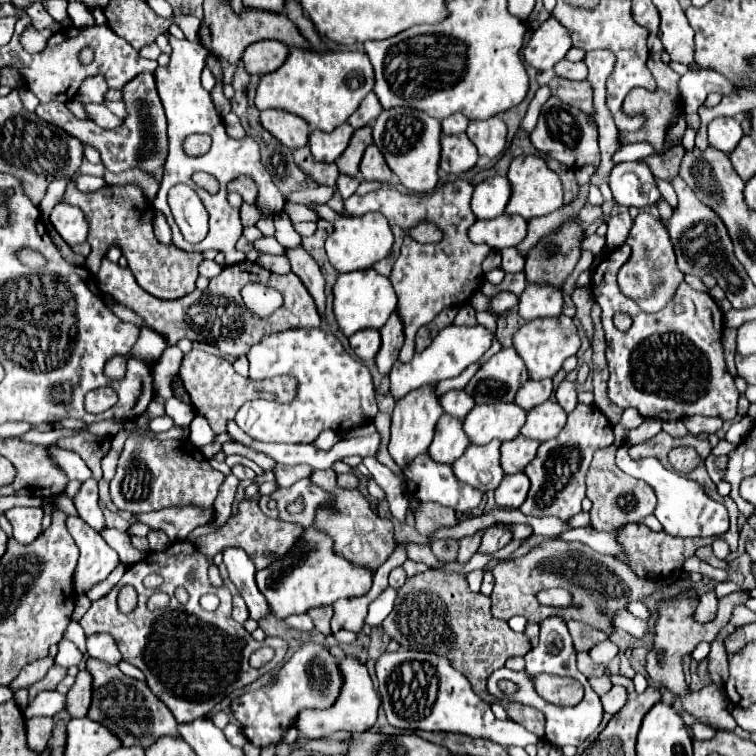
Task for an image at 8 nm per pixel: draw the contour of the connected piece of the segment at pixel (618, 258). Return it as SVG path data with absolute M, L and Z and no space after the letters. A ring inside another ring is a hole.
M620 245L618 249L614 249L612 253L606 255L606 259L596 267L594 275L592 275L592 297L594 301L600 305L602 309L602 325L604 325L604 333L606 333L606 343L608 343L608 369L610 379L608 379L608 399L618 405L620 409L626 407L634 407L640 411L642 417L652 417L652 419L662 419L662 421L678 421L690 415L712 415L712 417L720 417L724 421L732 421L736 417L736 409L738 409L738 389L734 385L734 377L728 373L726 369L726 361L724 361L724 347L722 347L722 329L724 329L724 315L720 311L720 307L716 305L716 301L708 295L708 293L700 293L694 291L688 283L682 283L674 295L674 299L678 299L678 295L682 295L682 299L686 301L686 307L702 307L702 311L686 311L688 315L688 323L702 323L702 351L694 351L694 355L686 355L686 331L682 331L682 327L678 327L678 323L674 323L674 319L670 321L646 321L650 319L650 313L640 311L640 307L632 301L626 299L616 283L616 273L618 267L622 267L626 263L626 259L630 257L630 247L628 245ZM616 313L628 313L632 317L632 327L628 331L618 331L612 323Z

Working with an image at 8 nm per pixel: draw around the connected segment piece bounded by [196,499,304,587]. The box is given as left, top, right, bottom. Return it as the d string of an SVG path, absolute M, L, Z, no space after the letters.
M244 499L244 501L238 505L238 513L232 515L232 517L226 521L226 525L220 527L219 531L198 538L196 548L204 553L210 562L208 570L210 582L214 586L220 587L223 585L223 579L220 577L219 569L213 563L213 557L216 553L222 552L224 547L228 547L228 545L238 545L238 547L242 547L242 549L248 553L248 557L254 561L256 569L264 569L264 567L268 567L268 565L276 559L276 555L278 555L278 559L284 559L284 557L290 553L290 549L300 541L300 537L302 537L302 533L304 533L302 529L304 529L304 527L298 525L298 523L284 523L284 521L266 517L266 515L258 509L258 501L256 501L256 499Z

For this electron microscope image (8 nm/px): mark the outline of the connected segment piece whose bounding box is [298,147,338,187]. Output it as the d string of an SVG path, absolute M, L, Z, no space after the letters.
M308 147L298 149L298 153L302 153L302 165L304 165L304 169L308 169L306 173L308 173L310 179L314 179L320 185L330 185L330 187L336 185L336 177L338 177L336 163L318 163L318 161L314 161Z

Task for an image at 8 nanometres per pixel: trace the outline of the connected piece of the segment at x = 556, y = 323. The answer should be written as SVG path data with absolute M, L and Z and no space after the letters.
M560 315L558 319L534 319L530 323L524 323L516 335L514 335L514 349L516 353L522 357L526 369L528 369L528 375L530 379L534 381L542 381L542 379L552 379L566 357L570 355L576 355L578 347L580 347L580 339L578 339L578 333L576 333L576 327L572 323L570 317L566 315Z

